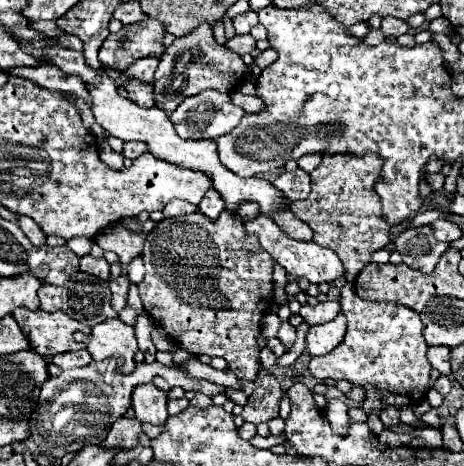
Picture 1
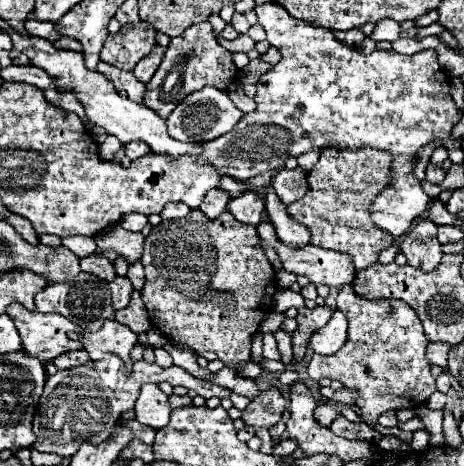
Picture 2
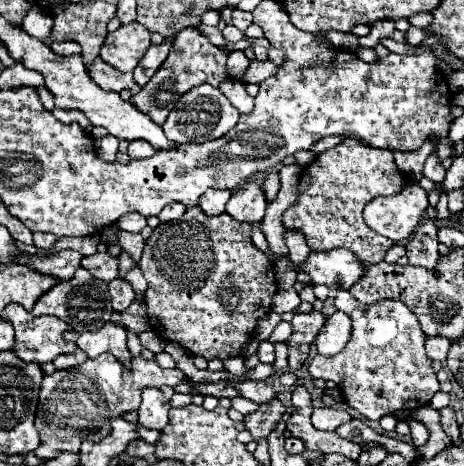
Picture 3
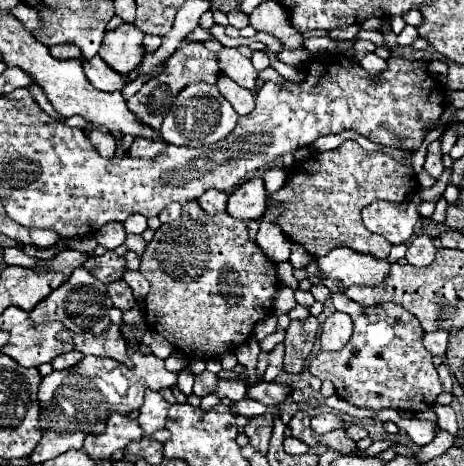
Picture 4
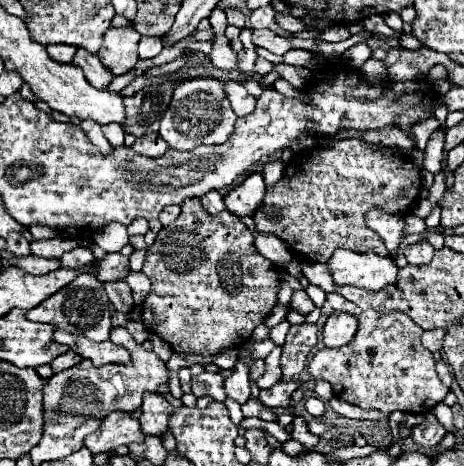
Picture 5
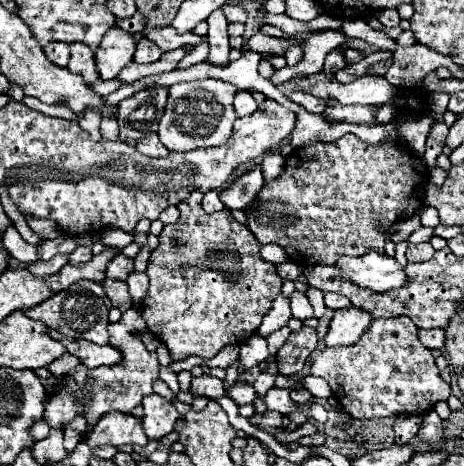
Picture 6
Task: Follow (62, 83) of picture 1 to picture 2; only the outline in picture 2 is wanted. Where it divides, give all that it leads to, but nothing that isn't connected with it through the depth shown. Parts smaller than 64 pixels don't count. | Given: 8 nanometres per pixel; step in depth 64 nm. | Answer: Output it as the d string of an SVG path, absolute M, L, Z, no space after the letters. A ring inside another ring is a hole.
M8 66L2 70L2 78L6 82L28 82L40 90L56 88L56 80L52 80L48 72L42 72L42 68L36 66Z

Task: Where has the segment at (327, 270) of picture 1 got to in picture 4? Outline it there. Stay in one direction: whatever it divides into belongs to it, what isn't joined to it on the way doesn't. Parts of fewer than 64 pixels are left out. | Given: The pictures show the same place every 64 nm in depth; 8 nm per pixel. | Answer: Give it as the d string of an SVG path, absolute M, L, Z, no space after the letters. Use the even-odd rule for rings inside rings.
M334 248L330 254L316 258L322 284L330 292L344 292L354 284L378 284L388 276L388 260L358 254L350 248Z

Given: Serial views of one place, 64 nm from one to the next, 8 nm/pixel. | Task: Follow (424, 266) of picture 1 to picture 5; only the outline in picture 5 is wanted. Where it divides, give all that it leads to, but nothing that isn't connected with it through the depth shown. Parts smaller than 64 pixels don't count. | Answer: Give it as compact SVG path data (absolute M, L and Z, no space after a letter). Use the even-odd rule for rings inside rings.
M422 240L422 242L416 242L416 244L410 244L406 246L404 250L404 256L408 260L408 264L414 264L414 266L420 266L420 264L428 264L434 256L434 248L430 242Z

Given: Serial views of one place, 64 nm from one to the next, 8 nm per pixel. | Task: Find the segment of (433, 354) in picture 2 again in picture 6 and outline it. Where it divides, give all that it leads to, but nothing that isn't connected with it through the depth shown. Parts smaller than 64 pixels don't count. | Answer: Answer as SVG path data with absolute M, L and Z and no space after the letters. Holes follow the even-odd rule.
M432 328L432 330L420 330L420 342L428 348L428 350L436 350L444 346L444 330L440 328Z

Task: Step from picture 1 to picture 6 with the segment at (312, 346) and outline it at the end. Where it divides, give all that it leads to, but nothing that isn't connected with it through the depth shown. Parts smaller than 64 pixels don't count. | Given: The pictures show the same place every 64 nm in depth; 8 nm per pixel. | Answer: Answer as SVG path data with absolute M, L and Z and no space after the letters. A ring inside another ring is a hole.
M344 308L336 310L334 318L328 326L328 334L324 338L326 346L350 346L354 344L364 330L368 330L370 314L360 308Z

